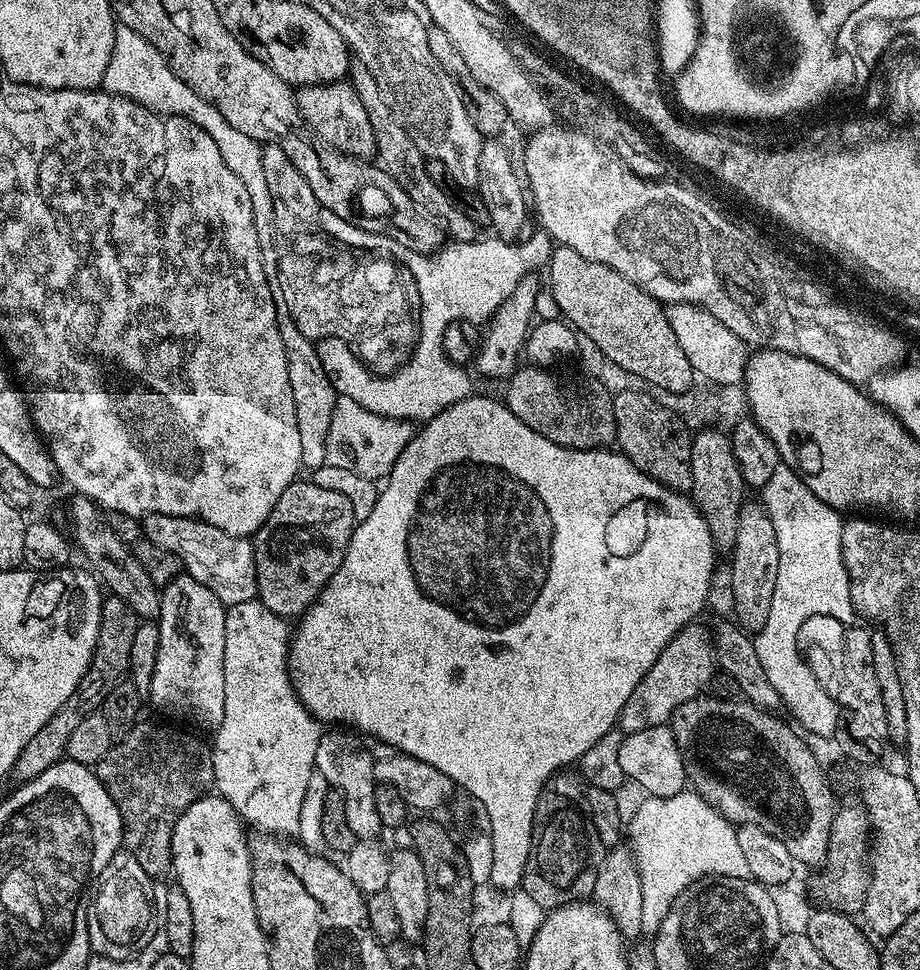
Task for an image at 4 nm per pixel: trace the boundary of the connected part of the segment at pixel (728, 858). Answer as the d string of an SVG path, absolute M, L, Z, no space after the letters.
M685 790L673 796L648 796L632 816L630 847L636 853L642 878L642 922L644 932L655 934L670 906L697 880L713 876L750 877L750 866L738 846L738 834L715 804L703 795Z

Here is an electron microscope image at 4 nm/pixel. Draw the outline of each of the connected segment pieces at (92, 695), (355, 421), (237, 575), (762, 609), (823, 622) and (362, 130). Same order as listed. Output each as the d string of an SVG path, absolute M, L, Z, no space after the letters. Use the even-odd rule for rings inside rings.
M108 594L101 599L98 642L92 651L90 666L78 682L74 694L70 694L70 698L62 702L62 706L52 715L50 722L46 722L46 726L42 726L42 730L38 730L38 734L34 734L30 742L26 742L26 750L18 754L14 769L17 781L38 778L38 774L50 770L50 766L65 759L66 742L70 738L70 733L77 728L78 722L82 722L82 718L88 713L97 711L103 705L106 694L110 694L110 690L114 690L114 686L128 676L130 645L134 642L137 623L138 617L134 614L134 610L130 610L130 606L122 598Z
M337 396L334 414L330 414L330 430L326 434L324 462L330 466L339 466L342 470L354 470L354 474L379 481L392 471L394 462L398 462L402 450L413 435L411 423L374 414L372 410L366 410L366 406L358 406L354 398Z
M150 514L143 517L142 523L146 538L162 550L175 554L183 571L202 582L202 586L214 590L224 605L257 599L254 550L249 537L226 534L226 530L218 530L218 526L210 526L194 516Z
M745 503L743 510L738 514L738 538L730 550L730 556L732 556L732 608L736 611L737 620L735 623L744 630L759 630L766 622L766 614L770 614L770 598L774 598L774 582L778 578L778 534L763 503Z
M812 616L800 628L799 643L803 655L813 669L818 670L820 685L834 698L845 713L852 715L850 731L865 738L883 741L888 735L886 706L882 706L882 690L874 678L874 658L870 654L869 629L841 624L832 616ZM828 632L828 636L820 636Z
M351 83L305 84L295 89L294 95L300 117L308 123L314 135L322 138L322 142L357 160L367 161L375 157L374 130L370 128L370 118L366 118L366 106L362 106Z

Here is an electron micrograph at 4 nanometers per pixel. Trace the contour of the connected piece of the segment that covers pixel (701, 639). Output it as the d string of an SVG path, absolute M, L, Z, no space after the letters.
M700 622L688 624L658 654L658 662L646 670L642 682L634 686L634 694L630 694L626 706L622 706L622 714L618 728L624 734L638 730L650 730L650 726L662 726L671 721L674 710L686 702L693 700L705 691L704 688L712 680L712 671L717 671L714 640Z

